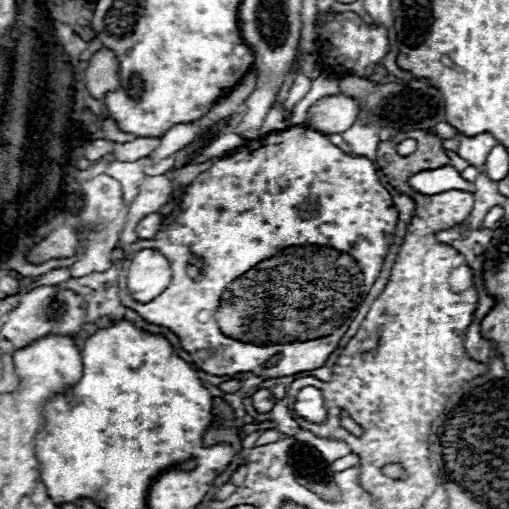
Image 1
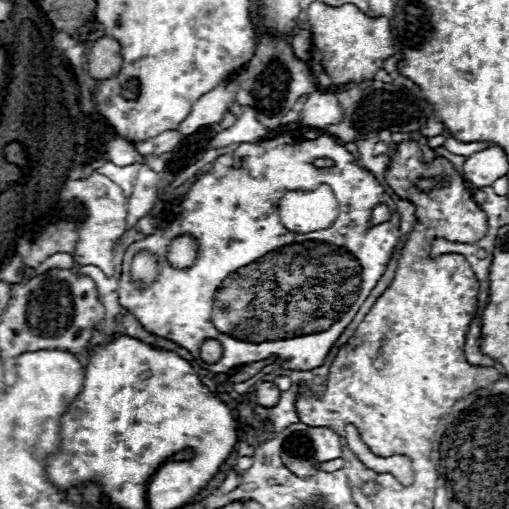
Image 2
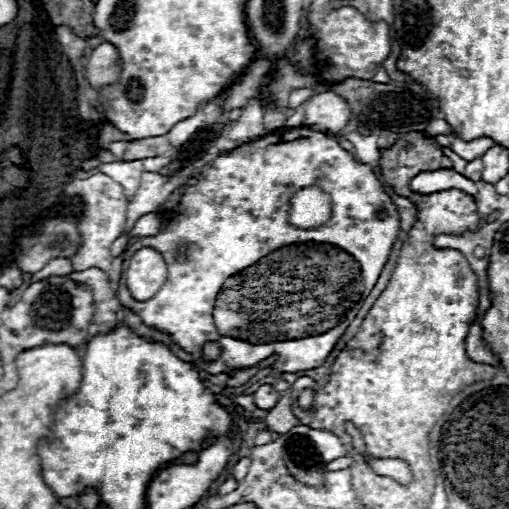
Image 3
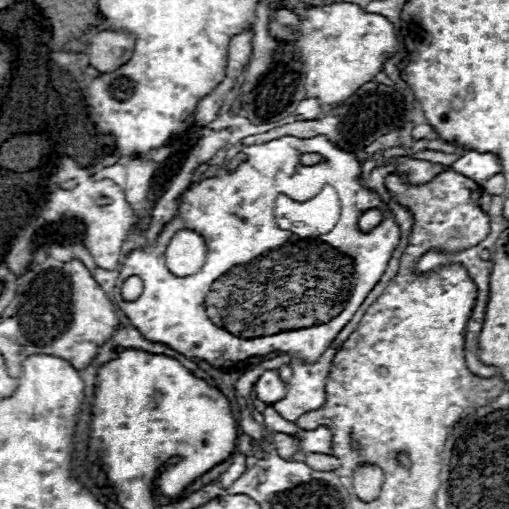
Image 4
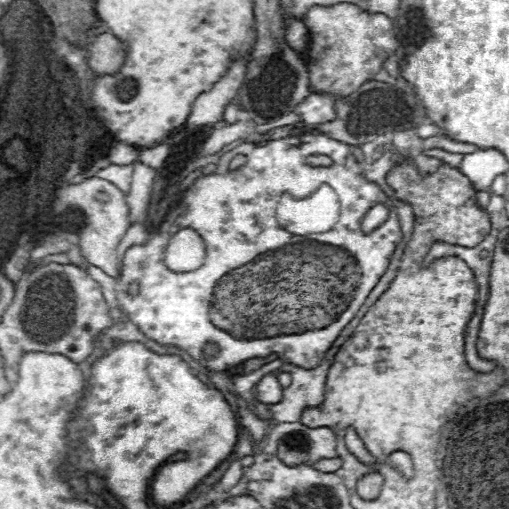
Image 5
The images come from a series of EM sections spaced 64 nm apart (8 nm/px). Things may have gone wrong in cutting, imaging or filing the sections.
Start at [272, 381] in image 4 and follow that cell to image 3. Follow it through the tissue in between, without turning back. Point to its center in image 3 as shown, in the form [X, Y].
[266, 398]

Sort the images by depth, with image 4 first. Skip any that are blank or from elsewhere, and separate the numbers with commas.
4, 5, 2, 3, 1

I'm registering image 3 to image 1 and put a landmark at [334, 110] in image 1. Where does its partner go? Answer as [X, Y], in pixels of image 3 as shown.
[334, 110]

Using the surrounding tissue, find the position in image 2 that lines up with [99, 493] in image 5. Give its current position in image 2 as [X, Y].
[99, 493]

